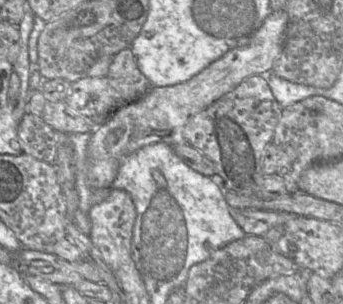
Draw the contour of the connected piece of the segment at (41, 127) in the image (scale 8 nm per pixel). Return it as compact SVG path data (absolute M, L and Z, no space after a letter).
M26 112L18 125L17 135L24 154L49 164L55 162L57 132L41 118Z

